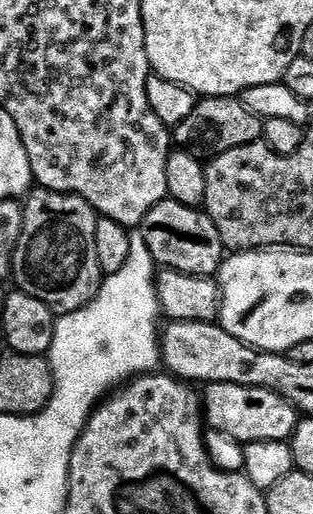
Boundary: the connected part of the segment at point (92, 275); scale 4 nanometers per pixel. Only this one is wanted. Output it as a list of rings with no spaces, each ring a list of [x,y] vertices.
[[[46,192],[45,213],[49,216],[49,225],[45,225],[33,237],[29,245],[29,274],[25,277],[24,292],[29,293],[35,299],[47,303],[47,307],[53,310],[54,314],[66,315],[79,313],[88,309],[98,300],[103,289],[101,277],[101,247],[99,244],[99,214],[91,203],[87,203],[81,197],[74,197],[67,193]]]

